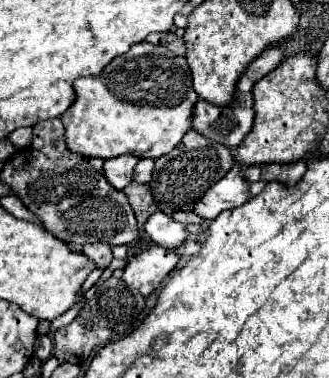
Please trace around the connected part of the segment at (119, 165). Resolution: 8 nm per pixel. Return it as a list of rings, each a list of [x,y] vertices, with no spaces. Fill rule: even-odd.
[[[123,154],[113,160],[105,160],[103,172],[109,180],[109,184],[117,190],[123,190],[133,180],[133,168],[137,166],[139,158],[133,154]]]

